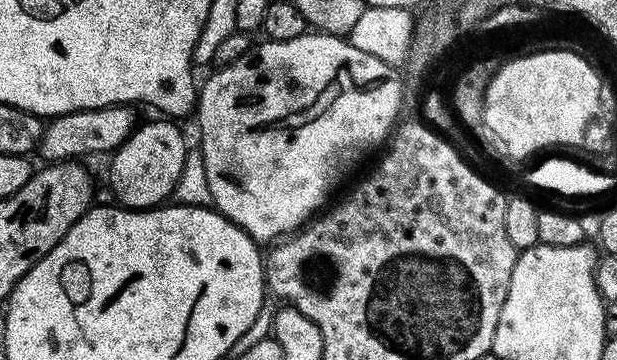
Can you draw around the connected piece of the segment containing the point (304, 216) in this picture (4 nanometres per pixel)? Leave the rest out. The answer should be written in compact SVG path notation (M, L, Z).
M306 32L295 40L282 42L265 40L262 43L262 46L254 45L233 63L214 69L214 74L205 83L203 81L200 83L195 107L195 119L197 118L197 126L201 129L199 149L203 156L203 164L207 164L207 184L211 184L212 205L217 213L247 231L258 244L280 240L306 225L307 220L312 219L326 205L325 197L328 196L329 189L339 185L341 177L368 150L375 149L381 141L382 145L392 135L399 122L397 113L401 110L401 98L403 99L402 75L383 60L375 60L375 56L367 56L367 52L359 52L359 48L352 46L344 37L324 32Z

